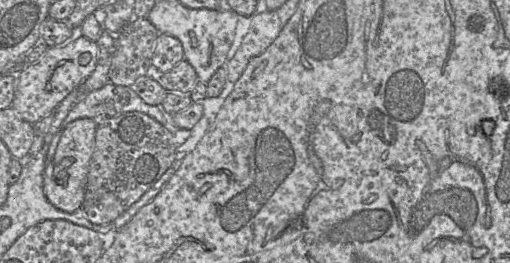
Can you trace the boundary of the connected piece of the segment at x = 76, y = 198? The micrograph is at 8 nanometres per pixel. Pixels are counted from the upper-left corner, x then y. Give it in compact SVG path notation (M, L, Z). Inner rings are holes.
M82 118L71 122L63 131L53 158L46 165L44 194L47 200L61 211L72 213L81 209L97 126L91 118Z

